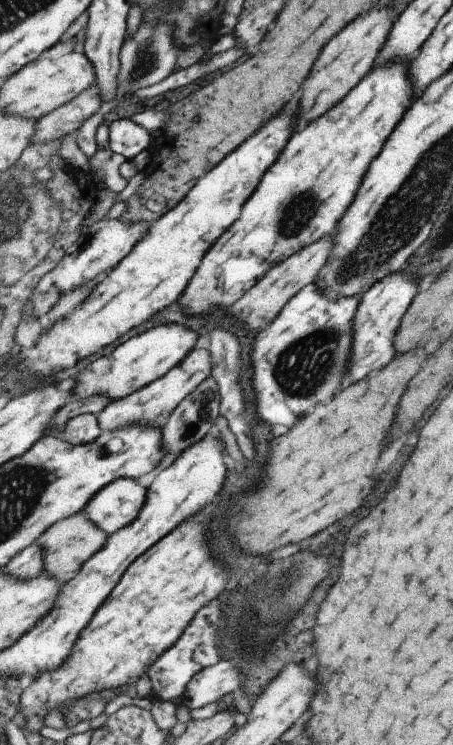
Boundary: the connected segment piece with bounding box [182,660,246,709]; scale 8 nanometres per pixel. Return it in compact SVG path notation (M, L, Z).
M221 660L218 665L209 666L202 672L199 672L190 684L187 684L187 690L185 690L185 696L183 704L189 709L198 709L211 702L217 702L221 700L227 700L230 693L234 692L238 688L241 688L241 683L246 680L241 679L239 672L236 672L233 662L229 660Z

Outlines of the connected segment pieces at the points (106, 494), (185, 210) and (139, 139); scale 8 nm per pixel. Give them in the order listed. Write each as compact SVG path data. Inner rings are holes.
M121 478L95 494L83 512L99 530L113 535L139 518L147 504L147 496L149 487L143 488L133 479Z
M287 114L271 120L259 134L255 134L255 138L249 138L239 150L235 150L235 154L229 154L224 159L227 162L220 163L223 166L218 165L215 170L206 173L207 178L198 182L199 186L195 186L191 194L175 206L175 210L153 223L153 228L145 234L147 238L143 238L143 242L139 242L131 254L95 288L91 300L87 298L83 304L73 308L55 328L44 320L44 332L41 338L37 338L37 346L33 350L21 350L21 370L37 377L51 376L62 368L73 368L77 362L115 344L121 336L177 302L201 266L207 246L211 248L223 230L239 218L243 204L257 190L263 174L281 156L293 132L293 118L295 114Z
M131 118L117 120L110 124L110 150L122 155L126 160L132 160L137 154L147 151L151 138L149 129Z

